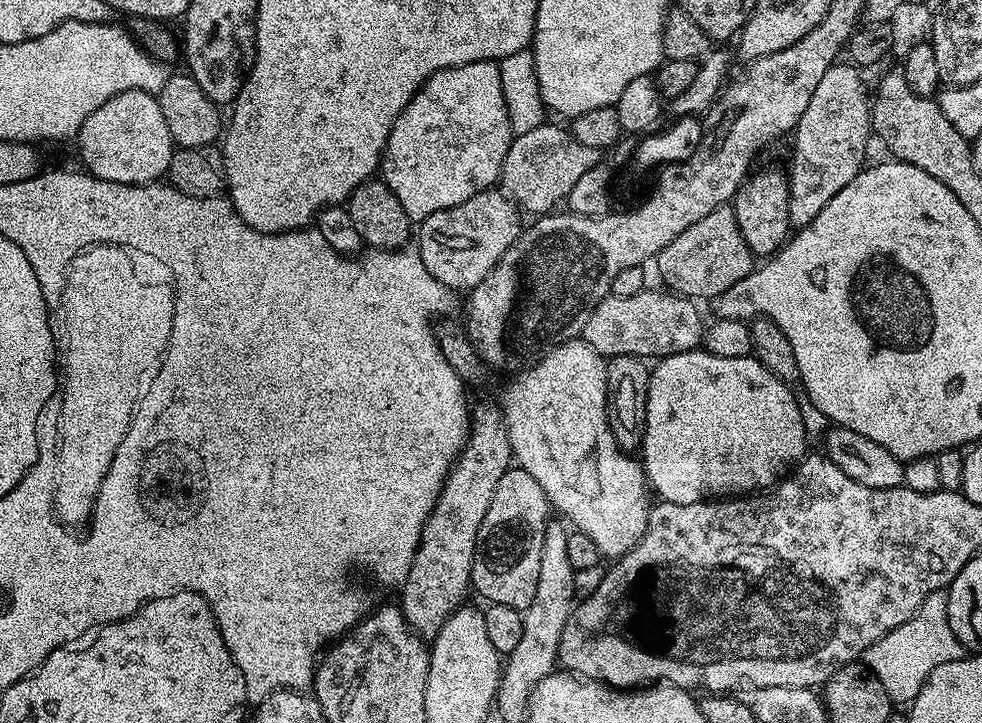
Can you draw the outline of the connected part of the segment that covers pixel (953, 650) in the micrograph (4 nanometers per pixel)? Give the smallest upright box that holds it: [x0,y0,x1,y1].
[862,590,966,705]

